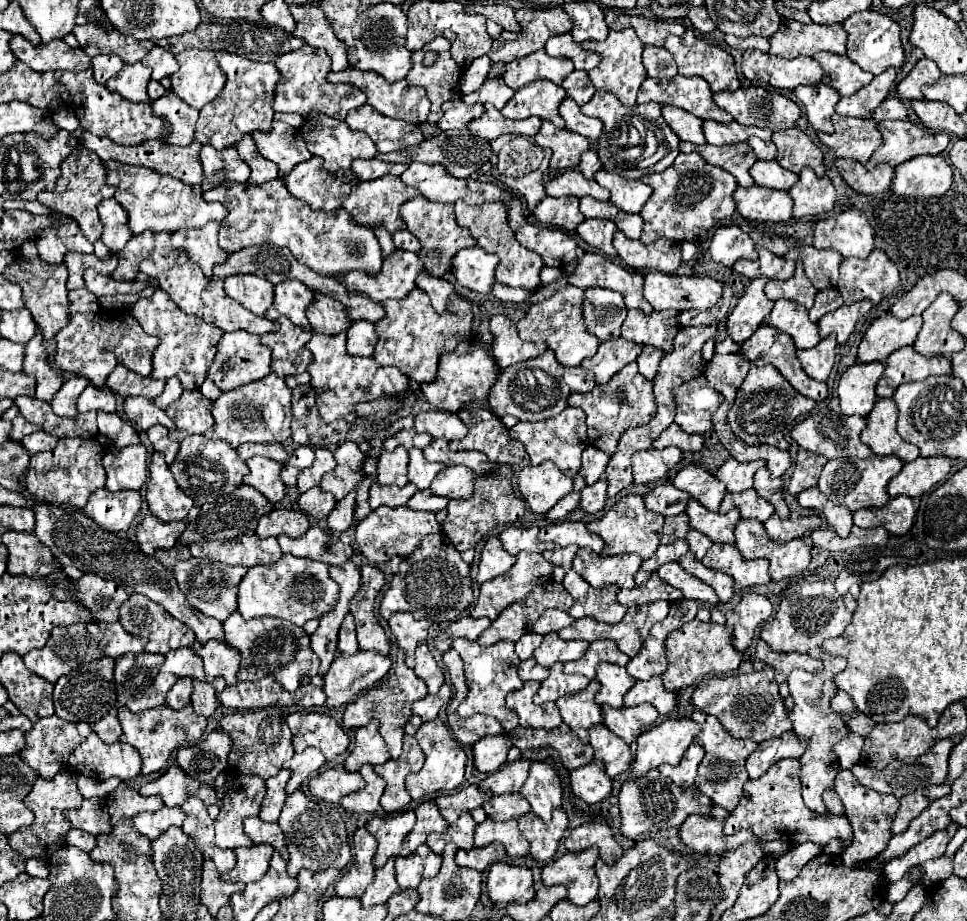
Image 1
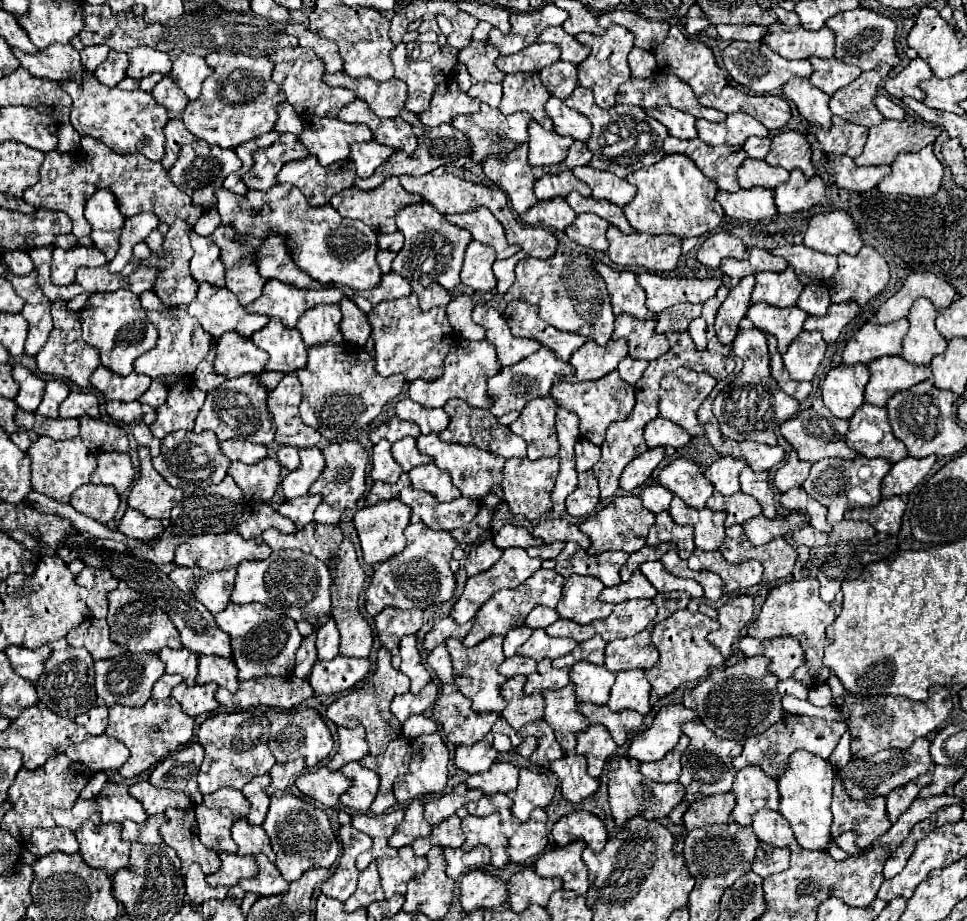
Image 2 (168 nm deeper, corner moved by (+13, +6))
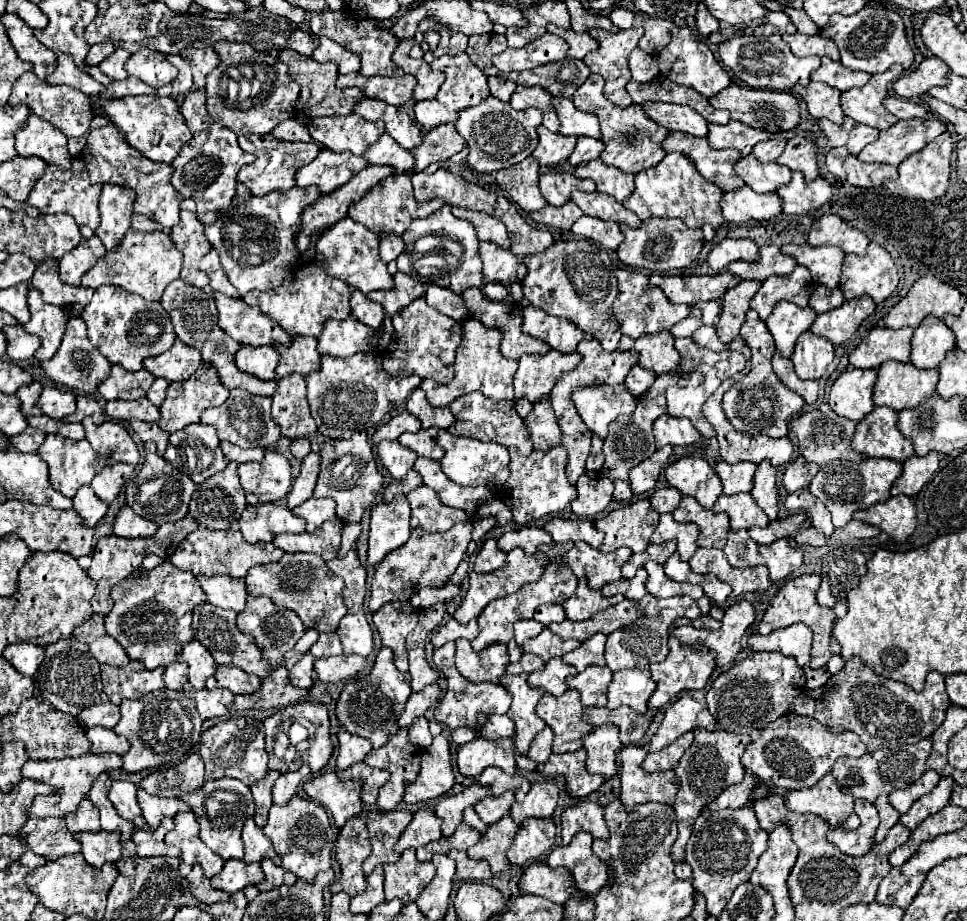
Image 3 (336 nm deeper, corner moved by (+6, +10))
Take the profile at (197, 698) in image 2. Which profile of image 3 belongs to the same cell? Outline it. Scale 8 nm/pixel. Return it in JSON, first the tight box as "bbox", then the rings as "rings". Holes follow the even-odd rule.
{"bbox":[184,684,234,718],"rings":[[[186,684],[184,694],[196,702],[198,714],[200,718],[220,718],[228,714],[228,706],[234,700],[234,694],[224,690],[224,688],[216,688],[216,690],[196,690],[190,684]]]}

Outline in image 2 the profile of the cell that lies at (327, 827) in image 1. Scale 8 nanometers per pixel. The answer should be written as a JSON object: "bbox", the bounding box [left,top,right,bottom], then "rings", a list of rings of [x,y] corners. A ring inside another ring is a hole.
{"bbox":[261,790,339,882],"rings":[[[289,790],[275,792],[271,796],[271,806],[261,828],[267,832],[271,840],[271,848],[277,854],[275,866],[287,882],[299,880],[301,874],[307,872],[309,868],[319,868],[319,866],[331,868],[339,856],[339,844],[333,836],[333,830],[325,812],[313,806],[311,802],[297,798]]]}

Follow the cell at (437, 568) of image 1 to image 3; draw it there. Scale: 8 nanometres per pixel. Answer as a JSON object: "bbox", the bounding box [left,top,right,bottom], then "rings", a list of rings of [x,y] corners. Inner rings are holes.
{"bbox":[368,522,472,612],"rings":[[[460,522],[446,532],[434,532],[434,534],[424,532],[420,526],[416,526],[410,534],[410,540],[402,548],[390,552],[376,566],[376,574],[370,586],[370,602],[368,602],[370,610],[376,612],[382,604],[394,600],[408,602],[422,588],[442,588],[456,572],[470,540],[472,540],[472,522]]]}

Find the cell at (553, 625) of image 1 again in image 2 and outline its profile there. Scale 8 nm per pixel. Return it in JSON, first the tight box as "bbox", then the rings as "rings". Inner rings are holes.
{"bbox":[525,606,559,628],"rings":[[[535,606],[533,612],[529,612],[525,624],[529,628],[547,628],[549,624],[553,624],[555,620],[559,618],[559,614],[553,610],[553,608],[547,608],[547,606]]]}

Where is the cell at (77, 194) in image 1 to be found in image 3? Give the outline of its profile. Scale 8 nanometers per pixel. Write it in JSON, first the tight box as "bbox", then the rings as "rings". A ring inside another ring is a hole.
{"bbox":[28,158,102,230],"rings":[[[72,158],[72,166],[68,170],[62,170],[56,164],[48,164],[44,176],[36,182],[34,190],[28,196],[28,204],[36,206],[42,214],[70,214],[74,216],[78,226],[90,226],[92,230],[98,226],[100,222],[100,214],[98,214],[98,196],[100,196],[102,184],[92,184],[86,164],[82,158]]]}

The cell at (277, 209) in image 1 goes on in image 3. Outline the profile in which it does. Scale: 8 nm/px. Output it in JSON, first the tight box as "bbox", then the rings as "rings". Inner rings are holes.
{"bbox":[314,218,394,294],"rings":[[[342,218],[332,228],[326,228],[318,242],[316,242],[316,256],[314,262],[324,268],[330,276],[344,280],[348,286],[358,288],[360,292],[368,294],[372,290],[388,290],[392,288],[394,280],[386,270],[386,264],[378,256],[378,242],[380,238],[364,228],[364,224],[356,224],[352,218]]]}

